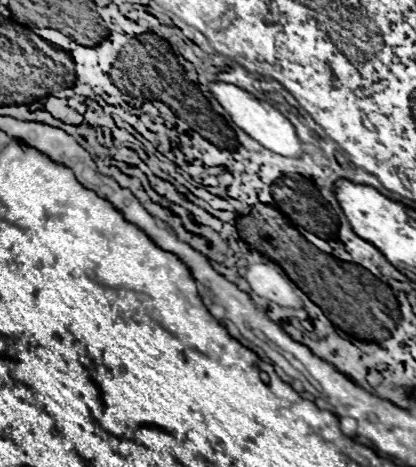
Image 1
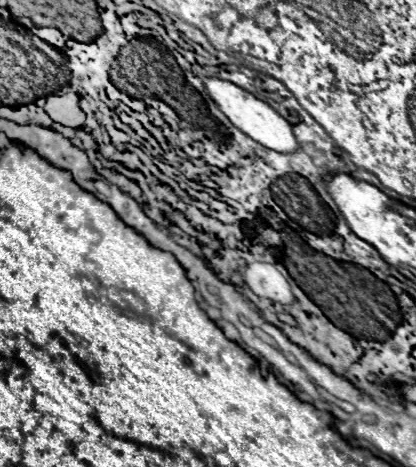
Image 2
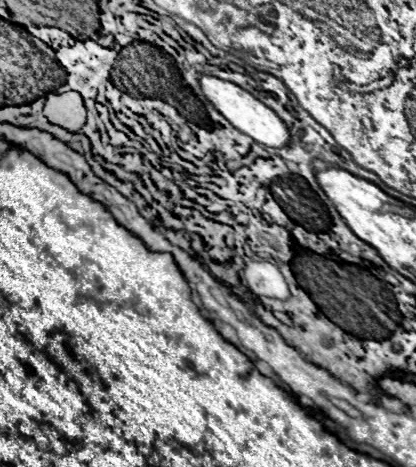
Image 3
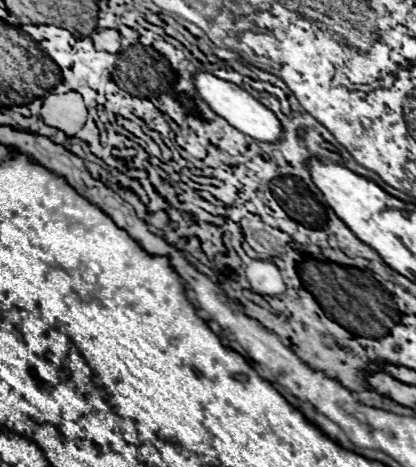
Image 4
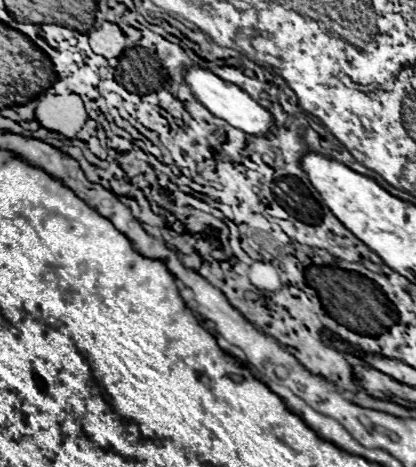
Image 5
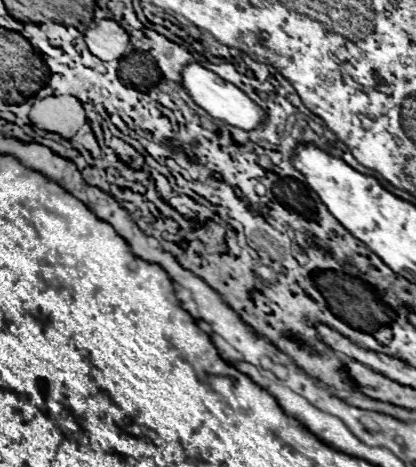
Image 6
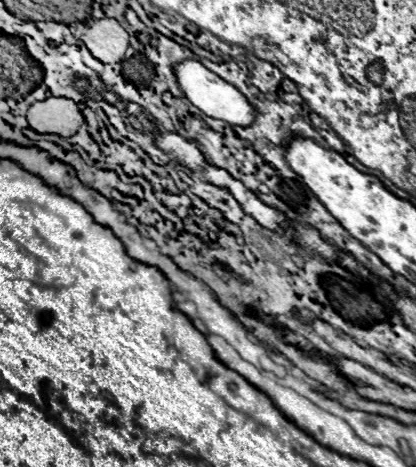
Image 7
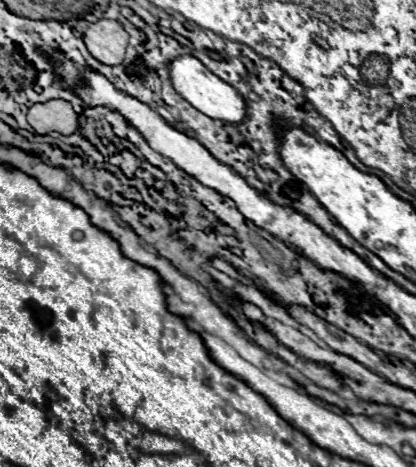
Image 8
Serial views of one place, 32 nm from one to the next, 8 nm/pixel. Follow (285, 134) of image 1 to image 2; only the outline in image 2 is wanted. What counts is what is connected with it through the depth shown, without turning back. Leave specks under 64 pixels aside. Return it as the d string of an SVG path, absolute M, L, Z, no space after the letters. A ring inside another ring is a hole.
M216 78L206 80L206 92L220 106L220 110L228 116L230 122L236 128L240 128L244 134L248 134L252 140L256 140L258 144L262 144L262 146L266 146L270 150L276 150L276 152L284 152L284 154L290 154L290 152L298 150L298 142L296 142L296 136L294 136L292 126L288 124L288 120L284 120L272 106L264 104L262 100L258 100L250 92L238 88L232 82L216 80Z

